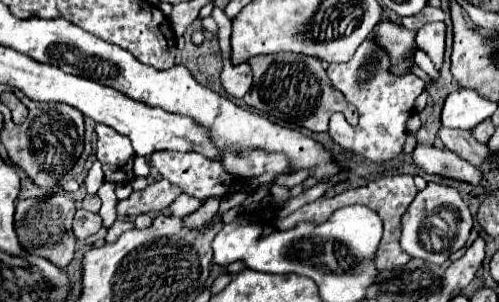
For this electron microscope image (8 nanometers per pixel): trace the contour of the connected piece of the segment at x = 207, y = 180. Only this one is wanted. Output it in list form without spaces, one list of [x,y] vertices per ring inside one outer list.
[[[159,151],[151,155],[151,165],[173,185],[179,185],[185,193],[195,195],[197,199],[225,197],[231,185],[241,183],[241,179],[225,175],[219,163],[197,153]]]

